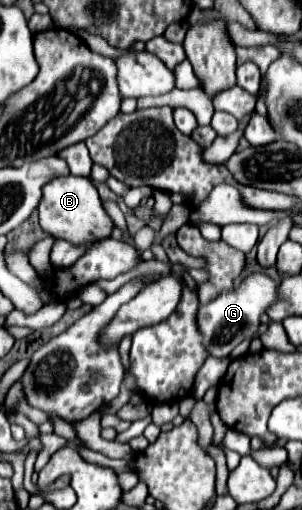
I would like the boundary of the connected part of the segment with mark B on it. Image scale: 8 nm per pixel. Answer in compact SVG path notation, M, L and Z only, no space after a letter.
M74 174L56 176L44 186L44 194L38 204L38 214L40 214L40 226L48 234L68 240L72 244L84 244L108 238L114 228L114 222L106 214L96 186L88 178Z

